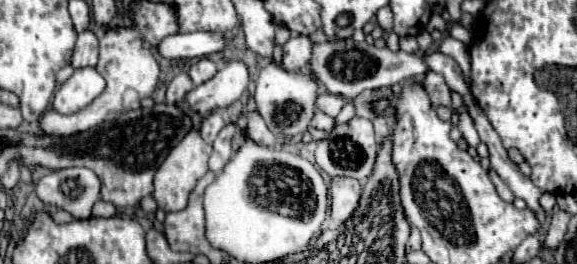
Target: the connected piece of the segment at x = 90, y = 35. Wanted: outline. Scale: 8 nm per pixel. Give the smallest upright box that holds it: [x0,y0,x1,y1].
[72,30,98,68]

